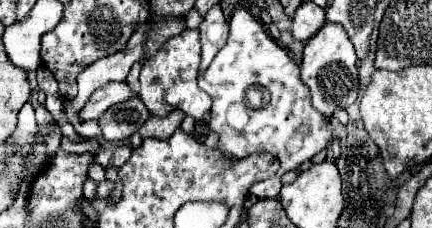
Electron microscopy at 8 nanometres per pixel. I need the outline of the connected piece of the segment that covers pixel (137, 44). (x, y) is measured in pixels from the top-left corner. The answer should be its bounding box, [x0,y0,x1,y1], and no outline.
[63,25,147,147]

